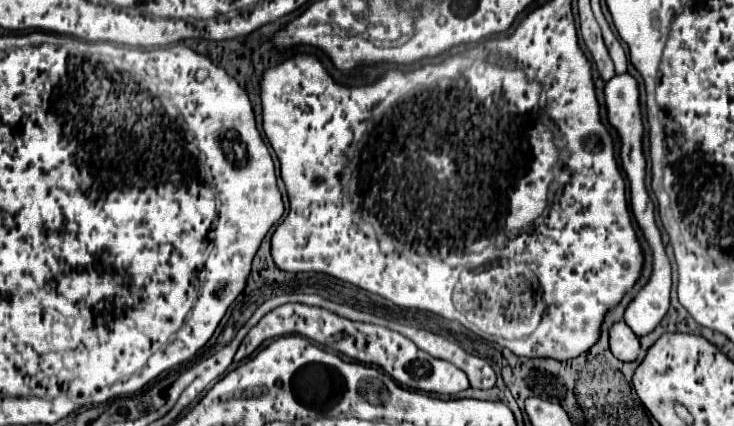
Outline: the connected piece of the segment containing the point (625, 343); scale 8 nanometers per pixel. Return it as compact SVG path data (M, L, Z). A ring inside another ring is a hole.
M614 322L608 330L610 336L610 350L618 360L630 362L638 356L640 342L638 336L626 326L626 322Z

